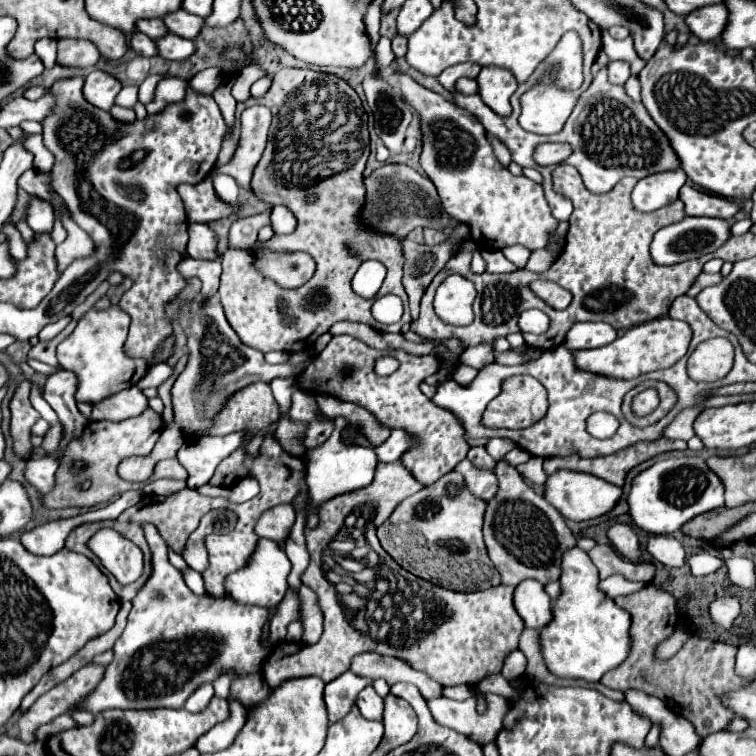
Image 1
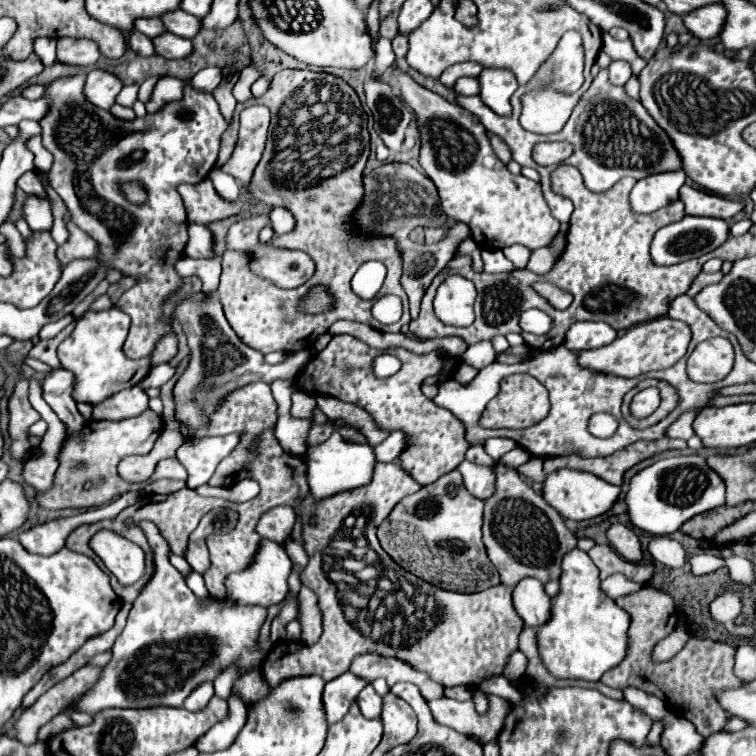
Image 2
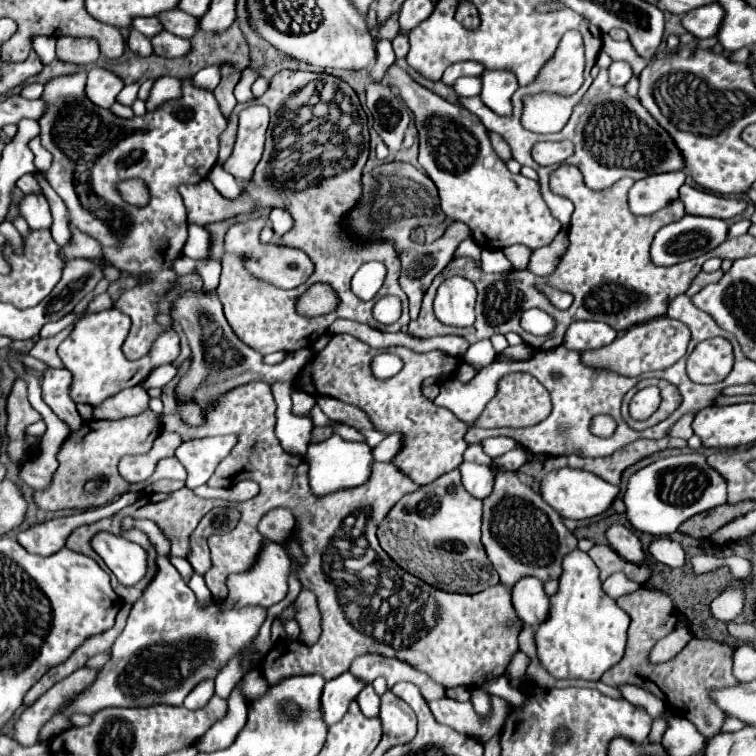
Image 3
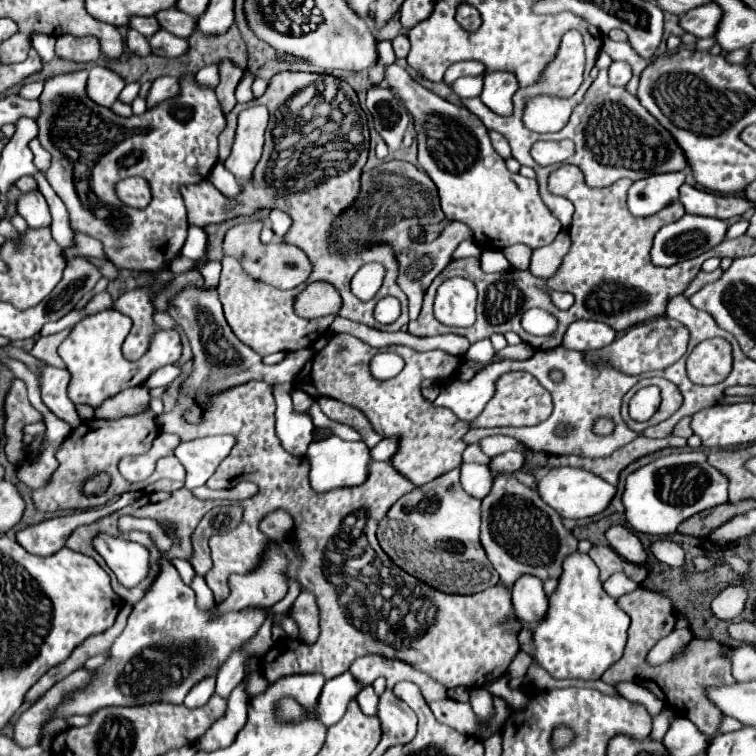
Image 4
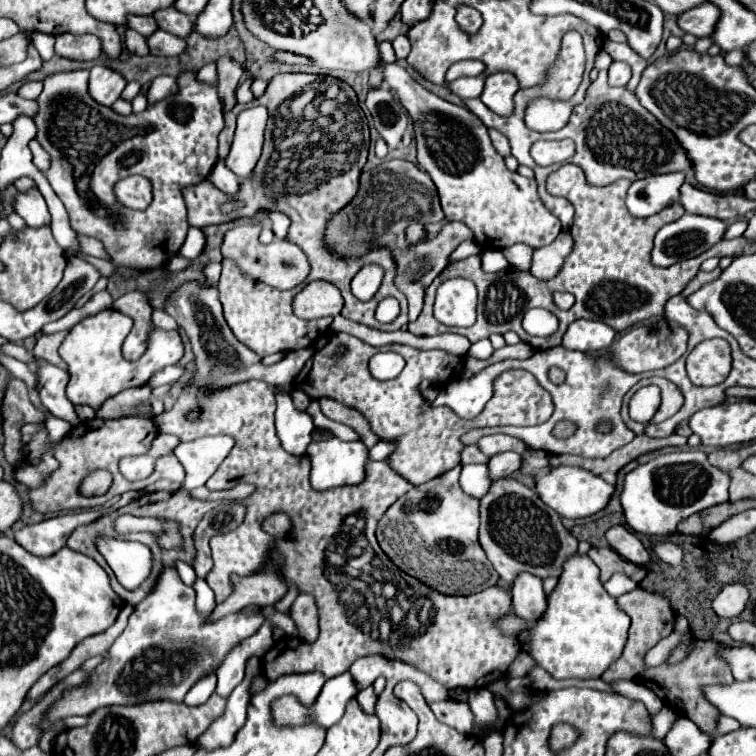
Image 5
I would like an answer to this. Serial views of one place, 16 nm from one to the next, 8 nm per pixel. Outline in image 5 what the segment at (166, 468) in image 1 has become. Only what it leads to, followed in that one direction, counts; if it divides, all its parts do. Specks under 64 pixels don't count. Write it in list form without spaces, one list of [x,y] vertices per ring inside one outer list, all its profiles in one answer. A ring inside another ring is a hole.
[[[128,416],[128,418],[118,418],[118,420],[102,420],[102,418],[94,418],[88,422],[80,422],[78,426],[74,426],[62,440],[54,442],[48,436],[46,426],[38,432],[32,434],[30,442],[22,448],[22,456],[28,464],[38,464],[42,462],[44,454],[52,450],[52,456],[60,462],[60,468],[50,472],[48,476],[44,476],[42,484],[38,488],[30,488],[28,490],[28,498],[30,504],[36,512],[46,514],[46,512],[58,512],[58,510],[80,510],[80,508],[100,508],[102,504],[106,504],[108,500],[112,500],[114,496],[124,494],[126,490],[144,490],[146,486],[158,482],[158,480],[172,480],[172,482],[184,482],[184,468],[182,464],[174,458],[174,456],[162,456],[156,460],[154,472],[138,482],[128,482],[120,470],[118,470],[118,462],[124,456],[140,456],[146,454],[150,450],[150,444],[154,440],[154,436],[158,434],[152,416]],[[96,468],[106,468],[112,472],[114,476],[114,484],[112,488],[98,498],[84,498],[78,494],[78,484],[80,480],[96,470]]]

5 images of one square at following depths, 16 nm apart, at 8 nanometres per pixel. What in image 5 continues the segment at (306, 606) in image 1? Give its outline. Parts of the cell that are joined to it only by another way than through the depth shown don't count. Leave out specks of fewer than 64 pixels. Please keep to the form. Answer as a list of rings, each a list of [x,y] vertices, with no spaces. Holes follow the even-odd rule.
[[[300,594],[288,610],[298,628],[298,636],[306,642],[314,642],[318,636],[318,612],[310,594]]]

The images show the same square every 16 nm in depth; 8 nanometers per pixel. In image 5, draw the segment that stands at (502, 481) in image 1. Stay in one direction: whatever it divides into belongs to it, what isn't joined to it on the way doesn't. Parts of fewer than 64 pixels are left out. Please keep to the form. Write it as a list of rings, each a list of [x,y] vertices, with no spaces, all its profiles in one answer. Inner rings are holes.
[[[500,478],[496,482],[492,482],[488,494],[484,494],[480,498],[480,532],[478,532],[478,540],[482,550],[486,552],[490,564],[494,566],[494,570],[510,584],[518,572],[530,572],[538,578],[546,578],[546,576],[560,576],[560,570],[564,566],[564,562],[574,556],[576,552],[576,538],[562,526],[560,516],[546,506],[538,494],[524,486],[522,482],[518,482],[516,478]]]

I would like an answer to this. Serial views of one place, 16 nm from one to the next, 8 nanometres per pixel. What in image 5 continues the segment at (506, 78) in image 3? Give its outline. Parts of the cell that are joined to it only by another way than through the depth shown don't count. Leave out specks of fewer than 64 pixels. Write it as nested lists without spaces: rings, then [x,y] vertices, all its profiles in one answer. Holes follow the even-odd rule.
[[[496,72],[486,78],[480,100],[496,114],[510,116],[514,112],[514,94],[518,92],[518,80],[510,72]]]

